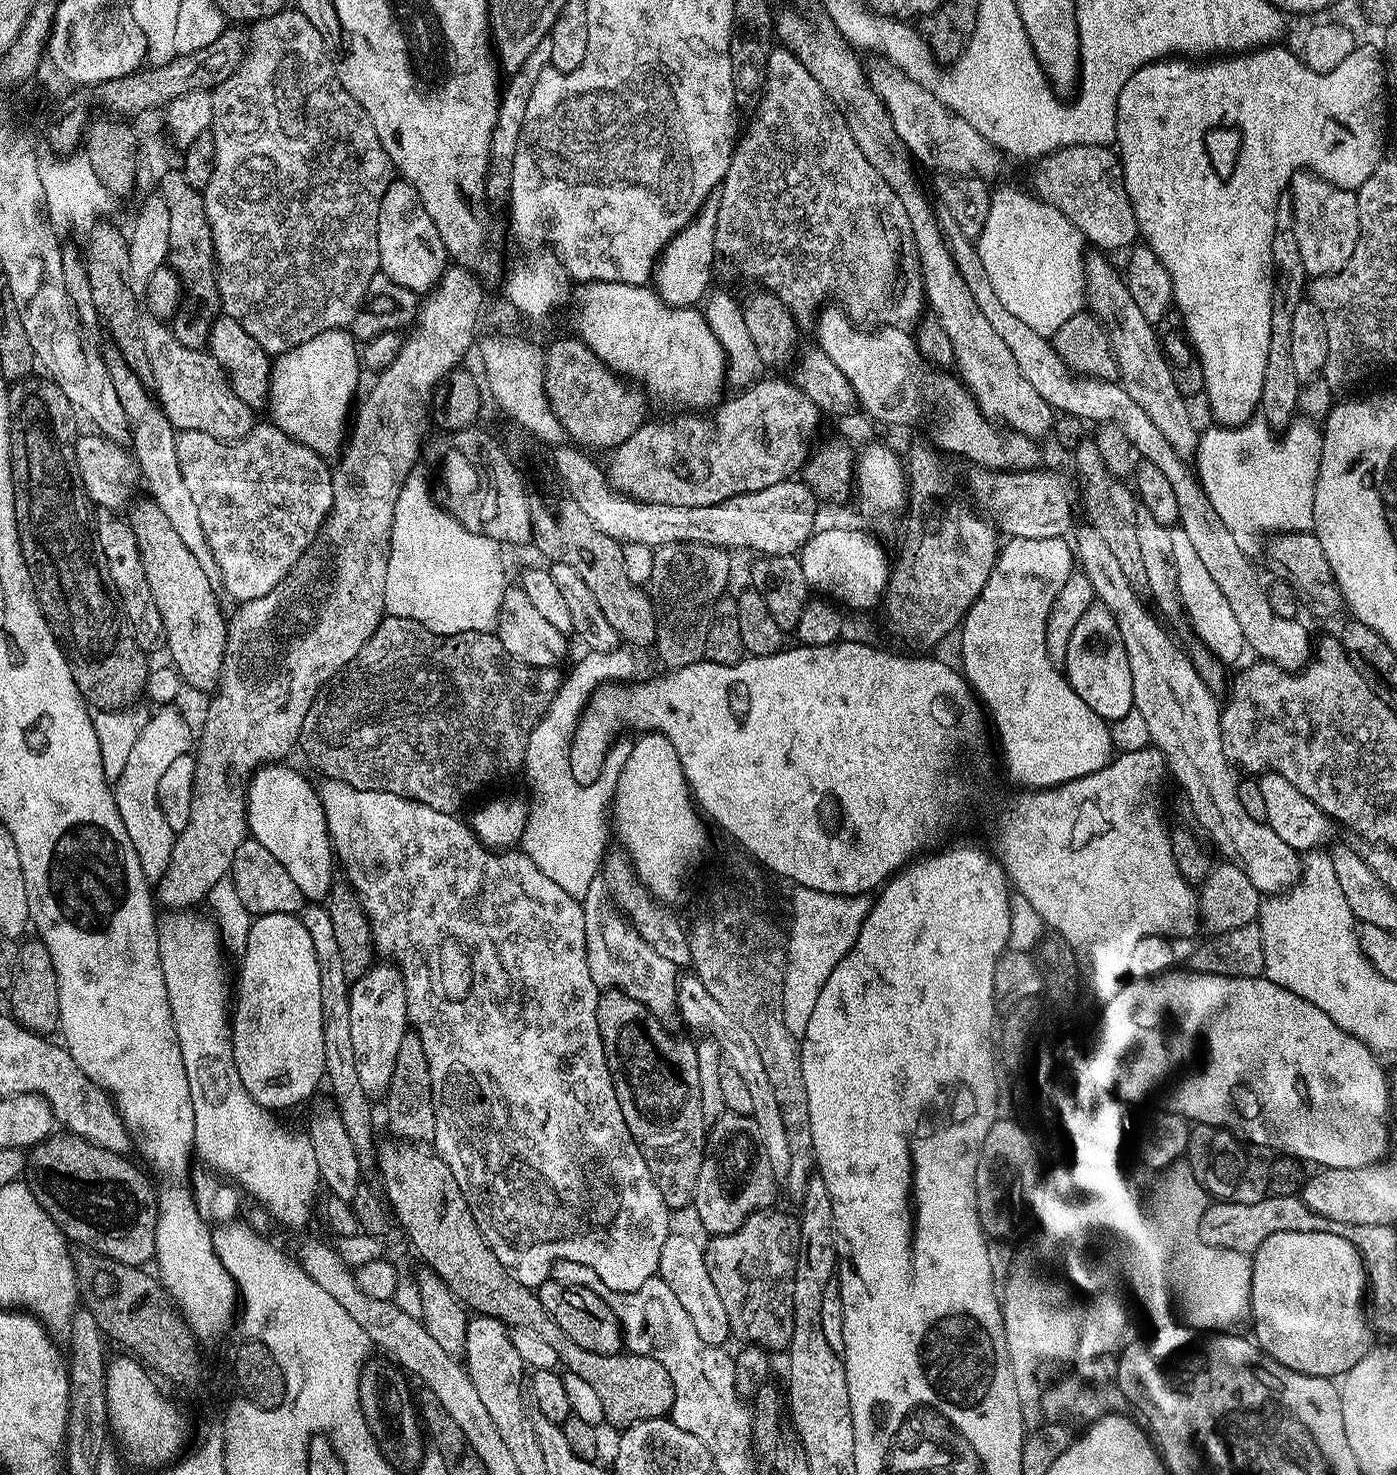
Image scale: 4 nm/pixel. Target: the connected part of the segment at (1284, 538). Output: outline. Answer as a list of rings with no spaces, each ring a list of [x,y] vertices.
[[[1311,531],[1282,532],[1273,535],[1266,544],[1268,564],[1277,581],[1288,584],[1296,595],[1299,607],[1304,608],[1312,616],[1322,620],[1345,607],[1344,597],[1340,595],[1340,587],[1330,570],[1330,562],[1326,562],[1326,554]]]

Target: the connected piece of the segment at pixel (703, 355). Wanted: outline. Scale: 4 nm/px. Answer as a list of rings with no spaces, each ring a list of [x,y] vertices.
[[[620,284],[616,288],[592,285],[592,292],[580,293],[584,300],[574,300],[576,332],[584,339],[586,347],[584,344],[583,347],[593,357],[596,355],[605,369],[620,372],[616,374],[635,382],[649,397],[652,395],[664,404],[673,404],[676,410],[711,409],[721,403],[720,391],[726,388],[724,350],[701,311],[695,307],[669,307],[651,287],[635,284]]]

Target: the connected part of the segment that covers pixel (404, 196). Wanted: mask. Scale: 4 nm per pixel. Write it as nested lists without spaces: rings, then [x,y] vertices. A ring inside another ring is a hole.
[[[403,178],[393,179],[380,198],[376,215],[376,249],[380,259],[379,271],[411,292],[431,293],[444,273],[446,249],[442,238],[434,226],[432,215],[420,201],[416,187]]]

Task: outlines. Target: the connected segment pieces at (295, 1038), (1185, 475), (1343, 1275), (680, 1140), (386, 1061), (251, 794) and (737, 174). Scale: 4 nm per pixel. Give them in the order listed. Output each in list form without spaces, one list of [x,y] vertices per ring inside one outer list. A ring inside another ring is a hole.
[[[266,914],[253,919],[250,926],[248,941],[242,953],[244,961],[240,964],[240,993],[234,996],[234,1011],[230,1016],[232,1026],[232,1049],[234,1050],[234,1062],[238,1074],[242,1078],[242,1086],[246,1086],[248,1093],[258,1103],[269,1110],[276,1108],[292,1108],[300,1104],[316,1087],[324,1075],[324,1047],[322,1046],[322,989],[318,982],[318,958],[314,958],[314,946],[310,942],[310,934],[306,934],[306,926],[302,926],[299,915],[290,914]]]
[[[988,308],[992,312],[992,323],[1002,342],[1006,342],[1006,350],[1014,358],[1022,378],[1034,391],[1046,401],[1057,413],[1065,412],[1068,416],[1077,416],[1080,420],[1093,420],[1093,425],[1117,424],[1130,438],[1137,457],[1147,463],[1158,466],[1162,474],[1166,474],[1170,482],[1170,490],[1174,490],[1174,499],[1178,502],[1179,527],[1186,534],[1190,546],[1194,546],[1194,554],[1202,558],[1202,566],[1206,566],[1206,574],[1222,590],[1222,598],[1230,602],[1230,610],[1234,613],[1234,622],[1242,629],[1245,645],[1257,652],[1261,661],[1276,664],[1285,670],[1299,670],[1308,663],[1314,652],[1314,640],[1308,637],[1308,632],[1299,624],[1299,619],[1284,620],[1275,616],[1268,605],[1267,591],[1252,577],[1253,562],[1234,542],[1227,532],[1226,526],[1219,520],[1210,501],[1205,495],[1193,471],[1188,470],[1185,457],[1180,456],[1166,442],[1162,430],[1150,422],[1150,414],[1126,394],[1123,384],[1116,380],[1094,380],[1076,375],[1071,368],[1062,362],[1062,358],[1045,337],[1039,336],[1030,326],[1004,308]]]
[[[1303,1232],[1270,1234],[1270,1238],[1266,1238],[1266,1242],[1262,1242],[1262,1246],[1258,1246],[1251,1257],[1252,1310],[1250,1313],[1250,1324],[1252,1320],[1252,1328],[1256,1331],[1256,1336],[1254,1335],[1255,1343],[1259,1344],[1261,1350],[1267,1356],[1282,1362],[1282,1366],[1286,1366],[1290,1370],[1298,1370],[1302,1374],[1310,1374],[1311,1376],[1343,1377],[1363,1355],[1367,1354],[1374,1344],[1374,1340],[1372,1340],[1374,1332],[1370,1327],[1369,1317],[1366,1315],[1366,1303],[1360,1298],[1360,1272],[1363,1270],[1360,1262],[1362,1260],[1360,1251],[1353,1244],[1340,1240],[1337,1235],[1333,1235],[1330,1232],[1321,1232],[1319,1236],[1315,1236],[1313,1232],[1309,1236],[1305,1236]]]
[[[617,988],[601,991],[596,1011],[608,1069],[616,1087],[616,1097],[622,1106],[622,1118],[632,1131],[636,1145],[644,1156],[646,1166],[668,1203],[669,1209],[684,1208],[693,1203],[696,1195],[699,1168],[706,1151],[706,1121],[702,1114],[702,1098],[698,1082],[698,1054],[695,1043],[683,1040],[664,1029],[665,1021],[655,1016],[648,1007]]]
[[[392,962],[380,963],[372,967],[362,979],[355,981],[350,988],[350,1039],[354,1046],[354,1062],[358,1066],[362,1090],[372,1098],[383,1097],[387,1093],[390,1078],[394,1078],[394,1061],[398,1058],[398,1046],[410,1028],[406,1014],[406,986],[400,969]]]
[[[280,762],[263,765],[249,779],[245,791],[248,830],[282,863],[305,901],[321,903],[336,880],[336,860],[324,808],[317,789],[298,771],[282,765]]]
[[[776,46],[771,49],[768,65],[765,68],[765,84],[758,107],[748,124],[748,133],[741,140],[739,137],[735,141],[730,166],[726,170],[722,187],[718,192],[720,205],[717,212],[715,251],[720,254],[725,252],[736,263],[737,270],[746,279],[761,280],[764,283],[761,285],[767,291],[775,292],[780,301],[786,305],[796,306],[799,300],[805,300],[806,303],[812,304],[815,300],[820,300],[823,296],[836,292],[837,298],[841,300],[837,301],[843,305],[853,321],[864,326],[891,326],[907,329],[911,326],[910,324],[914,323],[913,325],[915,325],[921,319],[920,307],[923,309],[926,304],[919,279],[900,281],[900,272],[904,276],[912,276],[915,272],[917,275],[918,272],[918,260],[914,255],[910,218],[907,217],[899,194],[885,182],[882,174],[878,174],[878,170],[874,170],[872,163],[864,157],[857,133],[850,127],[849,121],[845,117],[844,121],[836,113],[837,105],[830,99],[823,86],[813,78],[808,68],[801,64],[796,65],[796,63],[794,53],[786,50],[785,47]],[[762,116],[772,116],[772,124],[780,124],[780,128],[784,128],[784,124],[792,124],[792,128],[796,128],[796,124],[808,124],[808,128],[816,128],[816,132],[764,132],[764,128],[760,128],[760,117]]]

